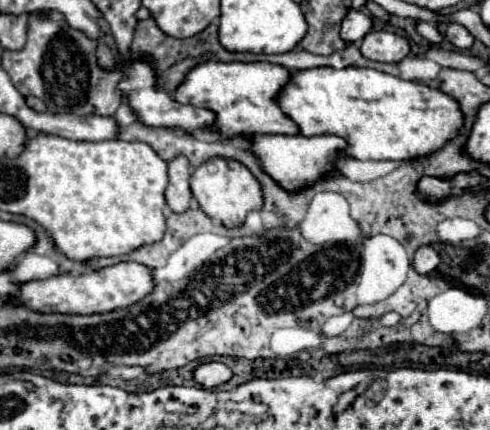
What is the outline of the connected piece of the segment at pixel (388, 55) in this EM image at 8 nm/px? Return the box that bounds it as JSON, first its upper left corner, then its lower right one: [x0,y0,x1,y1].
[360,31,410,63]

